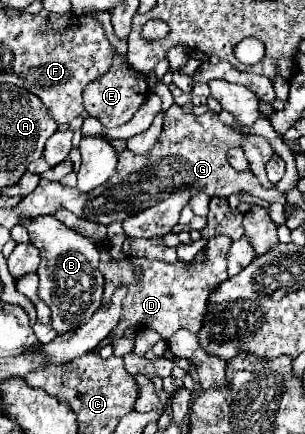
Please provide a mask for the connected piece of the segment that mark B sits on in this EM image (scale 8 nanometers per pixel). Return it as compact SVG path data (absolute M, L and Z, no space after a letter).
M50 215L38 219L22 219L20 225L26 227L30 243L38 247L42 257L42 263L38 267L38 297L52 311L52 327L58 335L82 327L82 323L86 323L86 319L90 319L90 315L94 315L94 311L102 303L104 277L96 269L100 259L96 245Z

